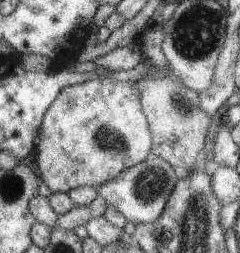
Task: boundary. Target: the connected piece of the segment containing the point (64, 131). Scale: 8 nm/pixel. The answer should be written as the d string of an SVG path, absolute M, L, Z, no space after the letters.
M110 77L63 87L43 114L36 145L37 153L29 162L51 193L68 192L85 185L97 188L111 181L123 169L141 163L150 154L151 135L141 111L137 87L133 87L131 80L118 81Z

